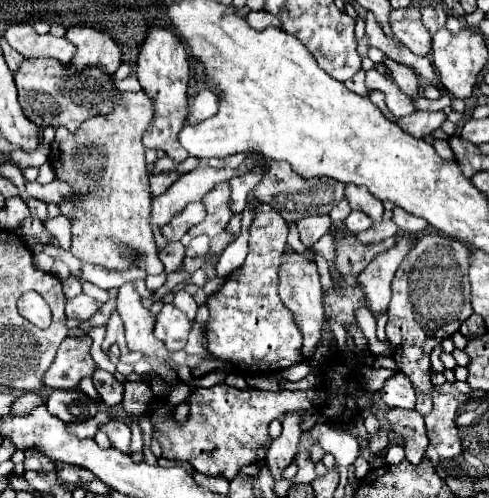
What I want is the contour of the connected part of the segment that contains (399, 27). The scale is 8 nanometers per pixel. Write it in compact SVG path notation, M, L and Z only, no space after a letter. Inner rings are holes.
M398 8L390 12L390 28L394 30L394 38L402 40L404 46L408 46L418 56L430 54L430 34L426 26L420 20L420 10L410 8Z

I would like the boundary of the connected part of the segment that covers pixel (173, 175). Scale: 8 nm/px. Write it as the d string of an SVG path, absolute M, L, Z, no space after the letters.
M160 172L160 174L154 174L150 176L150 188L152 188L152 194L154 196L160 196L162 192L168 190L170 184L174 184L174 180L178 180L178 172Z

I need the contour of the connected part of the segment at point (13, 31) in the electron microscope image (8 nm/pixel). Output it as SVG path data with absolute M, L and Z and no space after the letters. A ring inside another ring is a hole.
M14 24L4 32L8 44L18 50L24 58L56 58L66 64L74 56L76 48L66 38L56 38L52 34L40 36L32 24Z

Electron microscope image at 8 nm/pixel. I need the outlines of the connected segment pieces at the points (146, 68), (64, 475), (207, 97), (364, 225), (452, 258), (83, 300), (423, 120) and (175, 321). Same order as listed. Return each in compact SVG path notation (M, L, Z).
M152 28L148 38L144 40L138 62L136 62L136 78L142 86L142 90L152 98L154 104L154 118L144 132L144 146L154 150L164 150L170 160L184 162L188 158L186 150L182 150L178 142L178 132L186 124L188 116L188 104L186 104L186 90L188 90L188 78L190 78L190 66L184 44L166 28Z
M56 462L58 468L58 476L62 478L62 482L80 482L80 480L94 480L94 474L90 474L90 470L82 470L78 466L70 466L66 462Z
M202 88L192 102L188 124L198 124L198 122L214 116L216 112L218 112L218 98L208 88Z
M352 212L346 220L344 220L344 224L346 224L346 228L350 230L350 232L362 232L362 230L368 230L370 226L372 226L372 220L366 216L366 214L362 214L362 212Z
M424 234L414 244L414 248L406 254L404 262L400 264L394 280L392 280L392 300L388 306L388 324L386 324L386 336L392 346L392 356L396 364L400 366L400 372L404 372L416 390L430 392L430 352L440 346L442 340L450 338L460 324L472 316L470 306L470 282L468 282L468 248L454 240L446 238L442 234Z
M80 294L66 302L66 316L72 320L88 320L96 310L96 300L88 298L86 294Z
M416 110L410 116L398 118L398 126L402 126L406 132L410 132L416 138L424 138L424 136L432 134L436 128L440 128L444 120L446 120L444 112L422 112L422 110Z
M166 304L156 316L154 336L164 342L168 352L178 352L186 344L190 326L192 322L186 318L186 314L182 314L182 310L178 310L174 304Z

